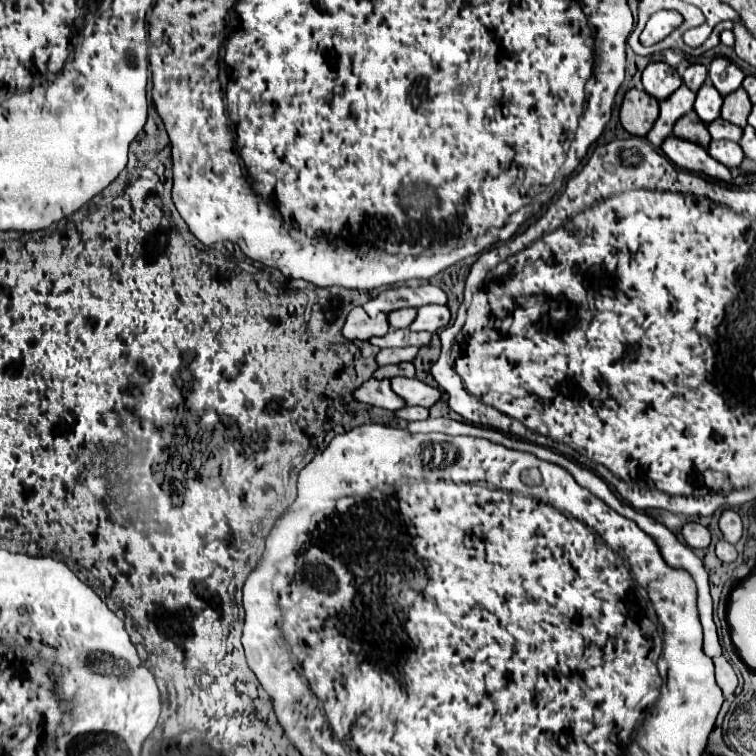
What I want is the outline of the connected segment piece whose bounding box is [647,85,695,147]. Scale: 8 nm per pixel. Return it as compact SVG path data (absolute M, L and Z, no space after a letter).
M681 85L671 97L667 97L665 101L659 103L661 113L659 113L653 129L647 133L647 139L651 141L651 145L659 147L663 143L663 139L667 135L671 135L675 121L693 109L693 101L695 101L695 93L687 85Z

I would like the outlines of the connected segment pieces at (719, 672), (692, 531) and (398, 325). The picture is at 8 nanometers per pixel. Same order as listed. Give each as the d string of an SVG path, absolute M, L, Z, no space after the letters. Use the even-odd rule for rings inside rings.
M715 657L713 663L715 663L715 679L717 679L717 685L721 687L723 695L727 697L737 687L737 675L735 675L733 667L727 663L725 657Z
M687 523L681 533L683 533L685 543L687 543L691 549L707 549L707 547L709 547L711 535L709 535L707 527L703 527L703 525L699 525L699 523Z
M407 307L407 309L391 311L391 313L387 315L387 319L389 319L391 329L407 329L407 327L415 321L415 315L417 315L417 309Z

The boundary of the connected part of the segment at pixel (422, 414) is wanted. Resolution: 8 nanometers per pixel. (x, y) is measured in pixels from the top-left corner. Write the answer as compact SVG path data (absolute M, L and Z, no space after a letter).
M403 407L395 413L397 419L405 419L405 421L423 421L429 417L429 409L423 407Z

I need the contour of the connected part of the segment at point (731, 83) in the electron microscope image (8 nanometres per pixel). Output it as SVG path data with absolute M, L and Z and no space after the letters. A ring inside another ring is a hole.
M717 57L713 59L713 63L709 65L709 79L713 81L715 89L725 97L727 93L733 93L735 89L741 87L741 81L743 81L743 71L731 63L729 59L725 57Z

